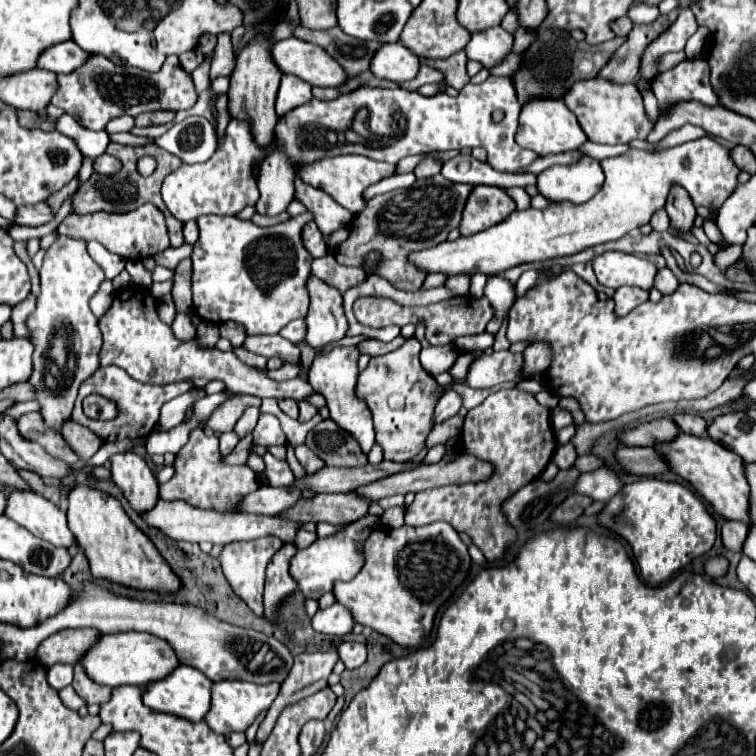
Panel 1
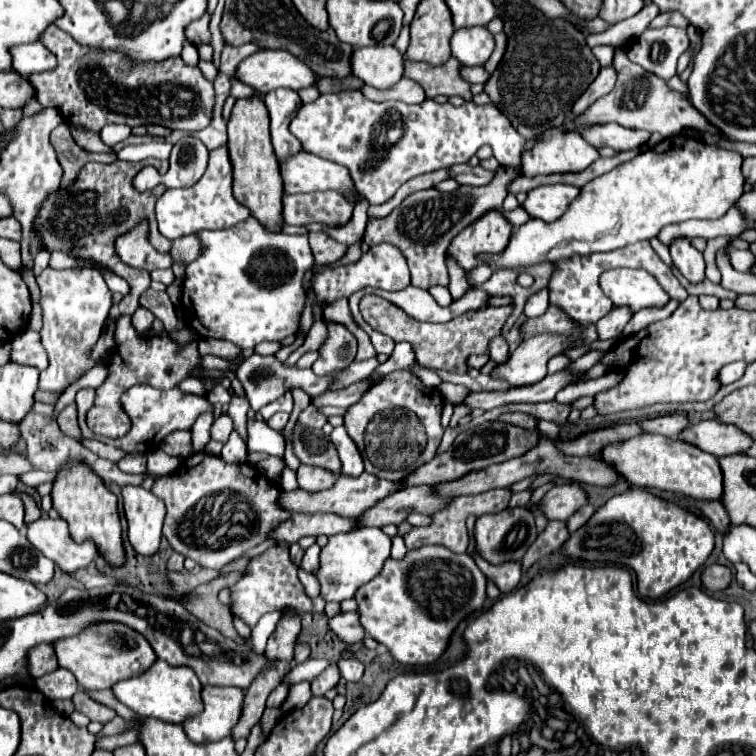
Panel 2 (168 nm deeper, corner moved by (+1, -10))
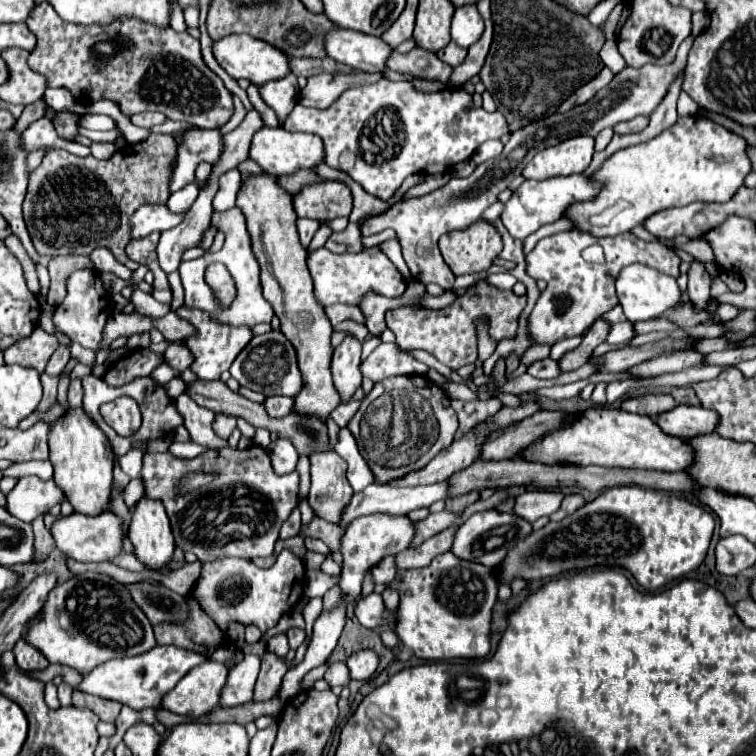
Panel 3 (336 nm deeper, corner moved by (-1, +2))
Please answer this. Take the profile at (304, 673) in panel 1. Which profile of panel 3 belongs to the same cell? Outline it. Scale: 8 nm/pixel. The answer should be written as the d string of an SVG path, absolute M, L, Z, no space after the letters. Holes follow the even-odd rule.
M334 662L328 666L328 672L324 674L324 680L328 682L330 688L334 686L346 686L350 682L350 674L348 674L348 666L344 662Z

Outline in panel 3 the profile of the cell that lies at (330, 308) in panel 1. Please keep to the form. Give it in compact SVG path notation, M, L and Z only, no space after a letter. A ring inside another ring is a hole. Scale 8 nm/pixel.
M348 334L344 342L338 348L334 348L332 376L342 402L348 402L362 384L360 354L362 354L362 344L352 334Z

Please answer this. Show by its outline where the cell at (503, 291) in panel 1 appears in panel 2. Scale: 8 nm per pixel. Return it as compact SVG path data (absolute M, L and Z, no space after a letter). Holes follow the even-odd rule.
M492 338L492 344L490 344L490 360L494 360L496 364L502 360L508 358L508 344L504 338Z

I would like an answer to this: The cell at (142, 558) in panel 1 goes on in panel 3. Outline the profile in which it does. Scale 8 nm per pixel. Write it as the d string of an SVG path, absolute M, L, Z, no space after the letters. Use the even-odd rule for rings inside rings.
M70 408L50 426L48 446L50 462L54 466L54 482L64 490L74 510L88 516L104 512L112 494L114 464L114 452L110 448L108 436L98 426L94 426L82 408Z

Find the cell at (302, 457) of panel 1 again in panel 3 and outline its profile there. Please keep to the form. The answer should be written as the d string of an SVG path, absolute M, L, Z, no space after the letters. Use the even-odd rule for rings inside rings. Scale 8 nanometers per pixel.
M326 450L310 454L310 466L312 488L308 504L318 518L340 524L342 512L352 496L352 488L346 482L346 462L334 450Z

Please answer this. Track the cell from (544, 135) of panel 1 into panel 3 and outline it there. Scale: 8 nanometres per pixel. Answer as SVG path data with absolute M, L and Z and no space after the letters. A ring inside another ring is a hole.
M574 136L534 156L522 176L530 180L546 180L554 176L570 176L584 172L594 156L594 138Z

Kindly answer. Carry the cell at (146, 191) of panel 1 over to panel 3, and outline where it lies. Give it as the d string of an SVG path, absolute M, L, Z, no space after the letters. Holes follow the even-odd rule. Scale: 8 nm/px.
M152 134L148 140L138 144L128 144L118 150L108 160L96 160L94 156L78 158L66 150L48 152L42 164L30 174L28 194L24 200L24 222L30 232L32 244L42 256L60 256L60 254L80 254L90 256L94 248L108 248L114 258L130 270L136 270L138 264L132 262L124 248L130 240L128 220L142 204L164 204L170 196L168 182L172 176L172 162L176 160L176 142L166 134Z

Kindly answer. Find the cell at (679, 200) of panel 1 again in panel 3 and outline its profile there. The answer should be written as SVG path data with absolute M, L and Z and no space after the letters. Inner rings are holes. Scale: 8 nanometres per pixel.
M694 262L688 272L688 300L698 310L706 310L710 302L710 276L700 262Z

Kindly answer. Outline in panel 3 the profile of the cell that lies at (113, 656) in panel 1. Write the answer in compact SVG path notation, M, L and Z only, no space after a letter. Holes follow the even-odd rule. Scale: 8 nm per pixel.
M84 572L58 584L42 608L42 620L26 632L26 642L40 650L48 662L66 664L80 674L112 658L138 656L156 646L152 624L134 604L126 586L106 574Z

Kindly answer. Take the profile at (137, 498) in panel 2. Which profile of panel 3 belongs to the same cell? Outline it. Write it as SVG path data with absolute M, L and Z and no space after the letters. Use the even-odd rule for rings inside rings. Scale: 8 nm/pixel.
M140 500L130 520L130 542L134 556L148 570L162 570L174 556L174 536L168 516L158 500Z

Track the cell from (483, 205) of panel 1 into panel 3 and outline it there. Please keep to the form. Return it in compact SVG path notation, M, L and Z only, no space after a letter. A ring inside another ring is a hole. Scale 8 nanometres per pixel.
M478 220L466 230L444 234L438 246L450 270L460 276L488 270L502 252L502 238L490 222Z

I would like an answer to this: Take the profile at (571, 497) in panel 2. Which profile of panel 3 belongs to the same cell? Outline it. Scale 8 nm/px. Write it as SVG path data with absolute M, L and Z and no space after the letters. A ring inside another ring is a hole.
M540 490L538 492L526 492L526 494L516 496L512 512L518 518L528 520L532 524L540 516L550 516L552 512L556 512L560 508L562 498L564 496L560 492L540 492Z

